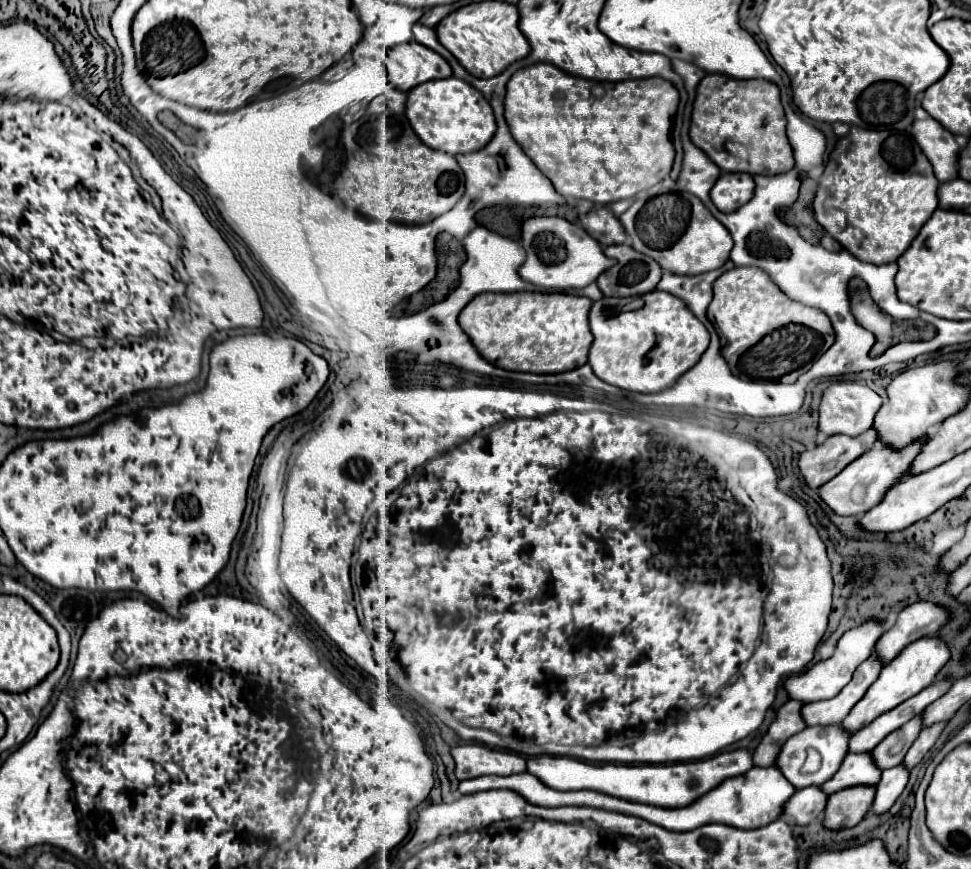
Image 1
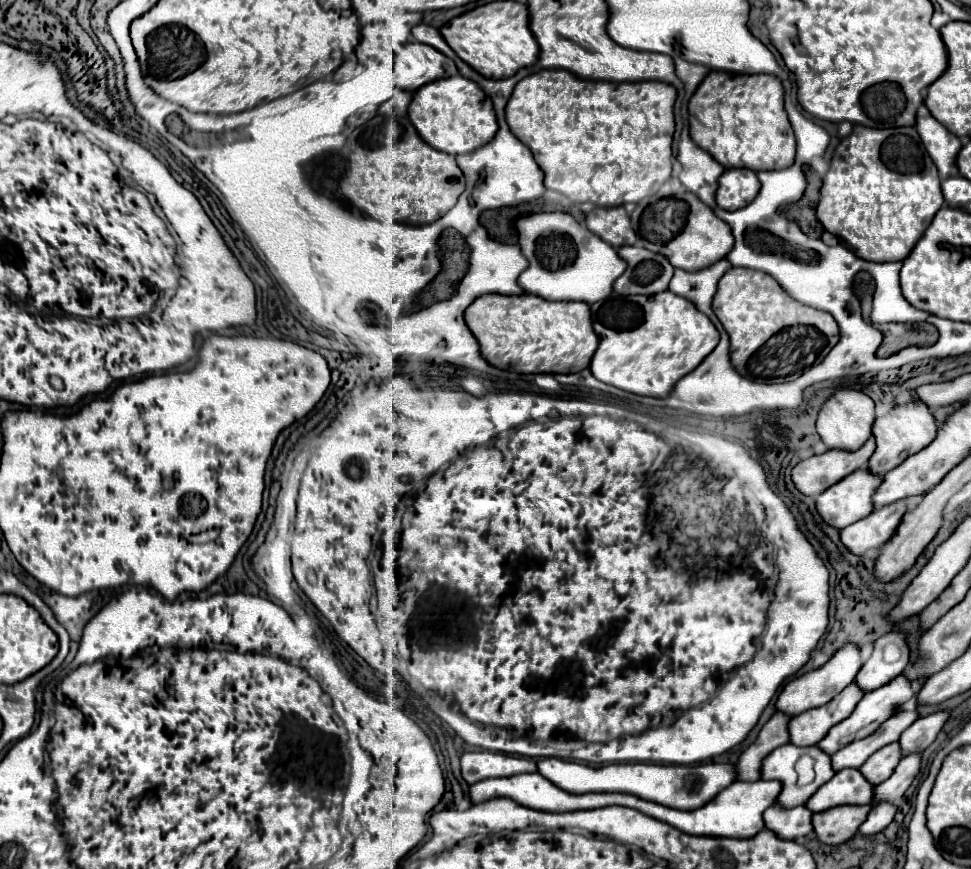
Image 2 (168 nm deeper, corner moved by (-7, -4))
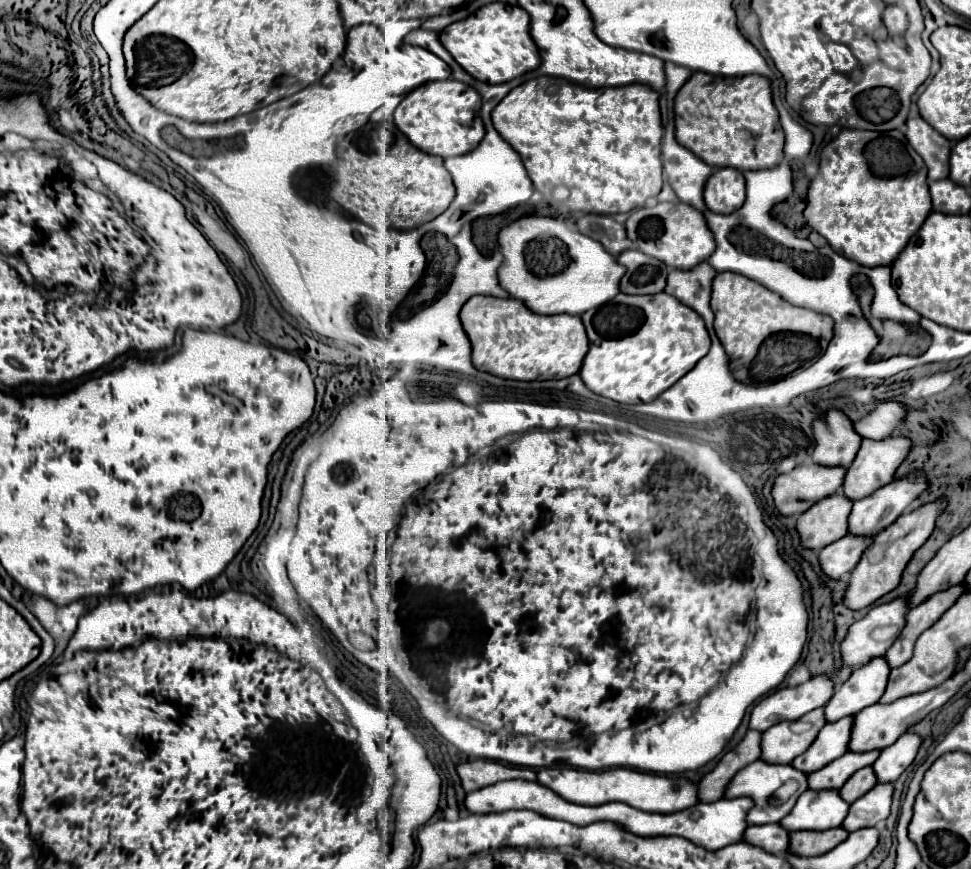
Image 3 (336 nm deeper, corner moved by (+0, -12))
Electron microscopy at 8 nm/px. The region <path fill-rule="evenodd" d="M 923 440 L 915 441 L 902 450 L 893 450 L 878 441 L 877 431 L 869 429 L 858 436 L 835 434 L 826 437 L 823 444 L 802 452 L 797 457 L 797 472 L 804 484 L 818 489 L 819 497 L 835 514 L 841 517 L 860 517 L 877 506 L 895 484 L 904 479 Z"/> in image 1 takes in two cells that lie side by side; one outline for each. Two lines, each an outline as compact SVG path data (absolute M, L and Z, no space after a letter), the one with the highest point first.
M869 429L858 436L835 434L823 444L797 457L797 472L809 488L819 489L835 478L853 460L871 450L878 442L877 431Z
M918 440L902 450L893 450L878 441L871 450L853 460L830 482L820 486L819 497L835 514L841 517L862 516L881 502L889 488L904 479L904 473L909 470L923 443L923 440Z

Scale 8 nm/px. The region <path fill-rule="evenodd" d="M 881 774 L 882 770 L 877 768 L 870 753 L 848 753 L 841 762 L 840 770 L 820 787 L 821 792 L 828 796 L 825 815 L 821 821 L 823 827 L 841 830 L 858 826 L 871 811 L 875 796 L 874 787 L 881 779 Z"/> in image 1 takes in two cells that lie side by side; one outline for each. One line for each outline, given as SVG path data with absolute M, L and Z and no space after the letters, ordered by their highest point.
M848 753L841 762L840 770L822 784L820 789L829 797L834 792L845 788L875 787L881 779L881 774L882 770L877 768L870 753Z
M857 786L829 795L821 821L823 827L841 830L858 826L871 811L874 790L872 786Z

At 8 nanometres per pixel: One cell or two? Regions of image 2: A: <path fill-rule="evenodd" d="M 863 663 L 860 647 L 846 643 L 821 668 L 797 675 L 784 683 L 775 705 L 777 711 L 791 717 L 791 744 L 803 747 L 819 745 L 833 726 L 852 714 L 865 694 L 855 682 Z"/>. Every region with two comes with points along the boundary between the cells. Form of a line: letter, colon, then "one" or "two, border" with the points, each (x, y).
A: two, border (854, 681), (846, 685), (826, 703), (806, 709), (791, 717)

